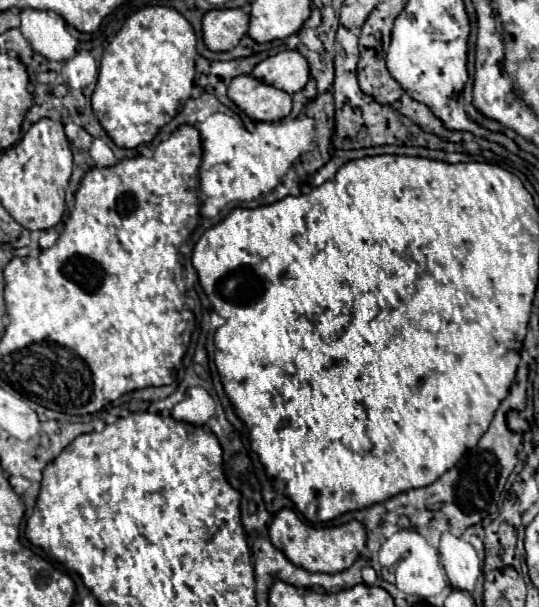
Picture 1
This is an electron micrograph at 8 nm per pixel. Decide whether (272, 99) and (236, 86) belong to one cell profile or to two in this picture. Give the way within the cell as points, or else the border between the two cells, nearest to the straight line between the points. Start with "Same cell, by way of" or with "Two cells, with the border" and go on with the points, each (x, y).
Same cell, by way of (238, 96)

